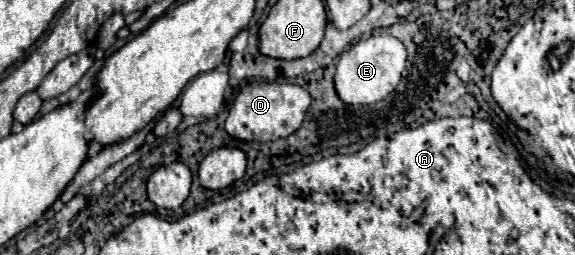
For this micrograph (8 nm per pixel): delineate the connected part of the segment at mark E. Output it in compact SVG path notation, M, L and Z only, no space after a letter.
M374 33L368 39L356 41L356 45L348 47L336 65L336 93L348 105L370 105L380 99L386 99L396 85L400 83L402 71L406 67L406 47L402 41L388 33Z

